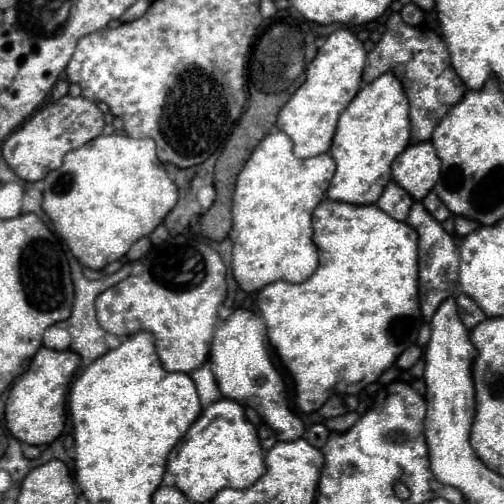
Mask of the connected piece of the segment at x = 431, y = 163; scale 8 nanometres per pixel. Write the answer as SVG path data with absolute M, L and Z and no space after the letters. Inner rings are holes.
M430 141L408 145L392 163L394 181L414 199L424 199L440 177L440 159Z

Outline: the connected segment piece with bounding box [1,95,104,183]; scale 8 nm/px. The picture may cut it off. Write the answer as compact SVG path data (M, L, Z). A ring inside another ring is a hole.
M64 95L62 99L40 107L22 127L18 127L2 143L2 157L22 181L28 183L42 181L50 171L62 165L62 157L68 151L78 149L84 143L92 141L102 133L102 129L104 129L104 117L94 101L88 101L84 97Z

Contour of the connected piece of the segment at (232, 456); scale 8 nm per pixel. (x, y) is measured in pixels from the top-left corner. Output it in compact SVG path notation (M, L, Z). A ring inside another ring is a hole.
M220 399L202 411L168 455L166 469L176 477L176 487L196 503L210 501L226 487L246 489L266 473L256 427L246 419L244 407L230 399Z

